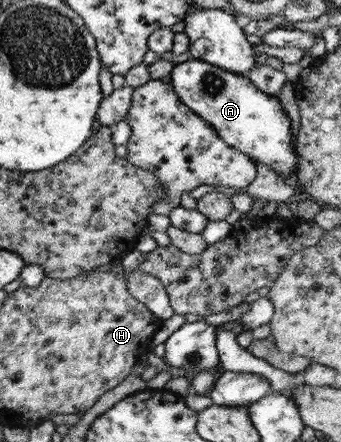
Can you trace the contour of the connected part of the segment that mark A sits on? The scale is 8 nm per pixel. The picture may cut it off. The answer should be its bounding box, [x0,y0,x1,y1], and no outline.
[169,59,298,182]

